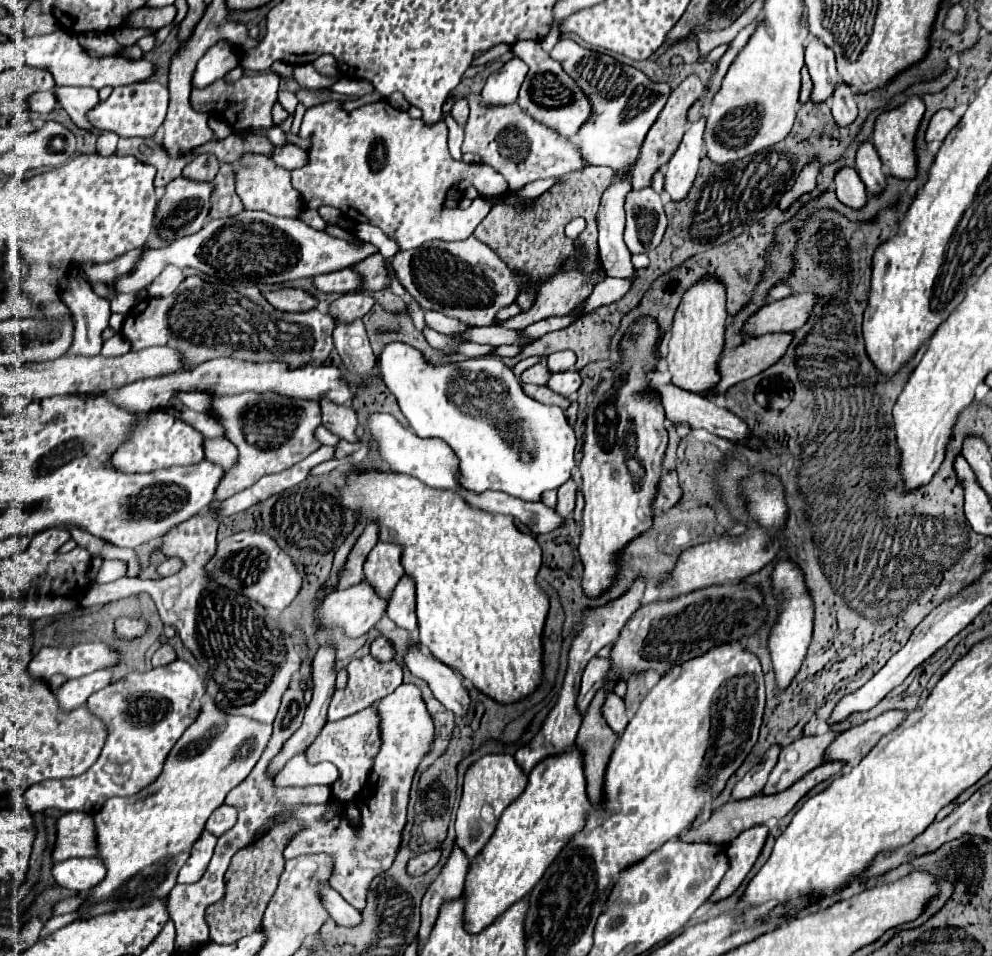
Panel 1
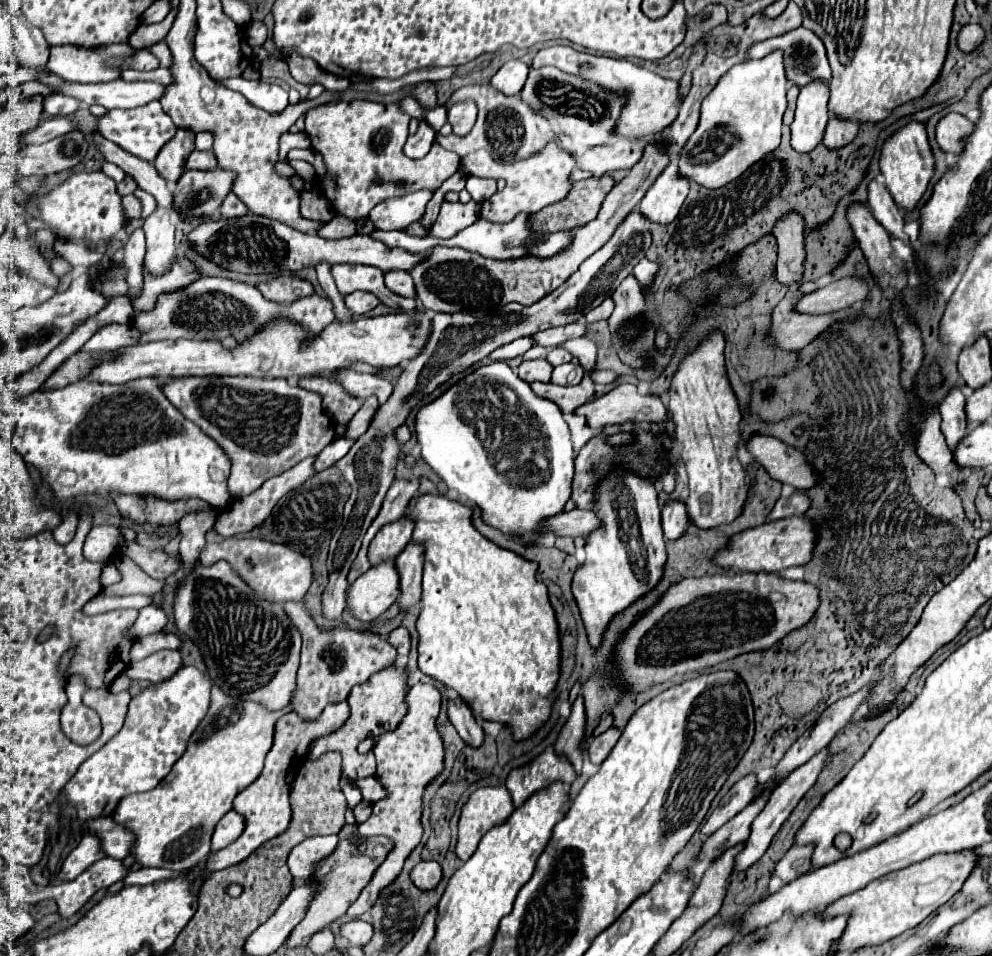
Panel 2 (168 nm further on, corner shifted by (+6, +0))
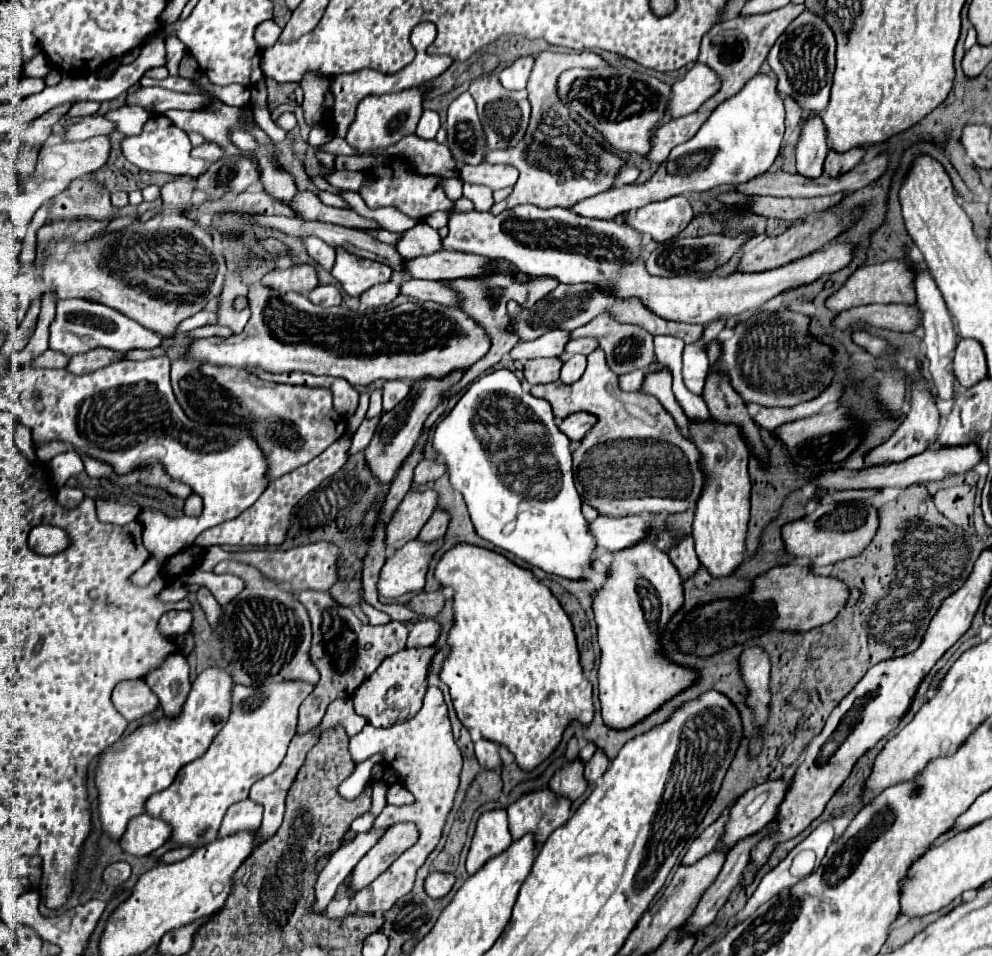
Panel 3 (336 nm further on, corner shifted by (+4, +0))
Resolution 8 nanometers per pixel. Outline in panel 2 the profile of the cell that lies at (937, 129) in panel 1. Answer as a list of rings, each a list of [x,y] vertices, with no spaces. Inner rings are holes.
[[[948,113],[936,127],[938,145],[954,155],[960,155],[966,145],[966,137],[972,133],[974,123],[970,123],[964,115]]]

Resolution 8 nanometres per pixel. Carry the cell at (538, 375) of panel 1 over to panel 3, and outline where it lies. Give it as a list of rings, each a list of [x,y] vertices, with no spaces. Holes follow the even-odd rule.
[[[558,357],[550,359],[530,359],[524,365],[524,377],[530,385],[534,383],[546,383],[546,381],[556,381],[560,375],[562,361]]]

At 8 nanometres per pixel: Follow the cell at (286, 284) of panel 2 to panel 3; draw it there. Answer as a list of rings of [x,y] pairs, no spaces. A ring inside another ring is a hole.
[[[298,265],[286,271],[270,271],[268,275],[262,277],[262,285],[276,289],[278,293],[296,291],[296,293],[306,295],[318,287],[318,279],[310,281],[310,277],[316,277],[316,269],[310,265]]]

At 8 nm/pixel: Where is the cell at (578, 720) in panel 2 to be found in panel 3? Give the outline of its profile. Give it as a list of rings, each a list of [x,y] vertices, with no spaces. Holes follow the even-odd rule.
[[[576,757],[570,763],[564,763],[562,769],[554,773],[550,779],[550,789],[560,795],[568,795],[572,801],[576,801],[588,787],[588,781],[584,779],[584,761]]]

